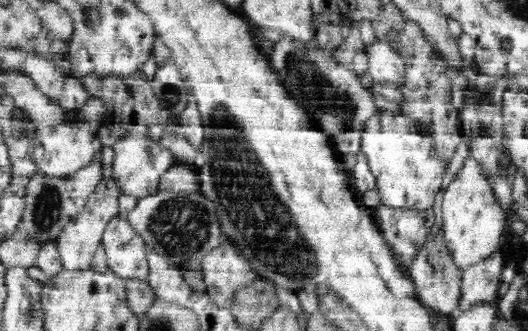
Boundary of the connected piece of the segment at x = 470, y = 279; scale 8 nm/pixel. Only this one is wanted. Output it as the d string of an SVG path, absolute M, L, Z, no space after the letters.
M496 247L490 256L476 262L463 270L462 281L462 311L474 304L497 301L498 290L502 284L502 273L506 259L501 248Z

